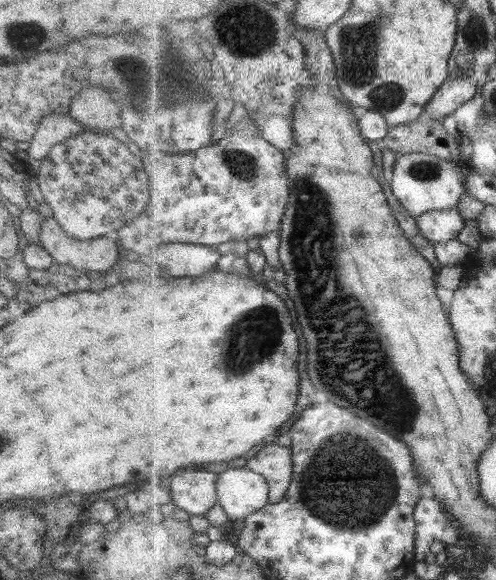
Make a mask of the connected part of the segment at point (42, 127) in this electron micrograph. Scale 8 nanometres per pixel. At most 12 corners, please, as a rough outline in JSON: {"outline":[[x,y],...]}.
{"outline":[[68,113],[39,118],[28,141],[30,159],[41,161],[53,144],[83,130]]}

